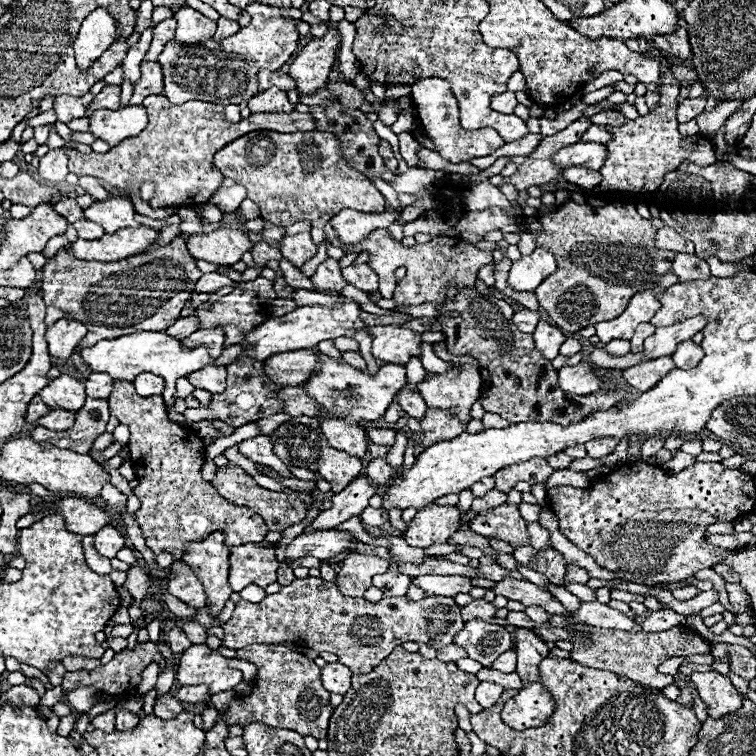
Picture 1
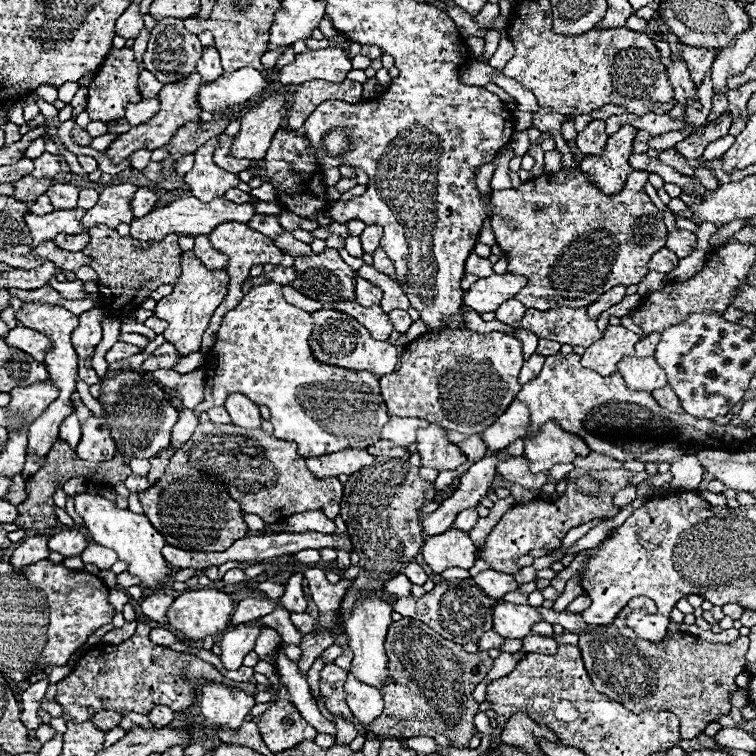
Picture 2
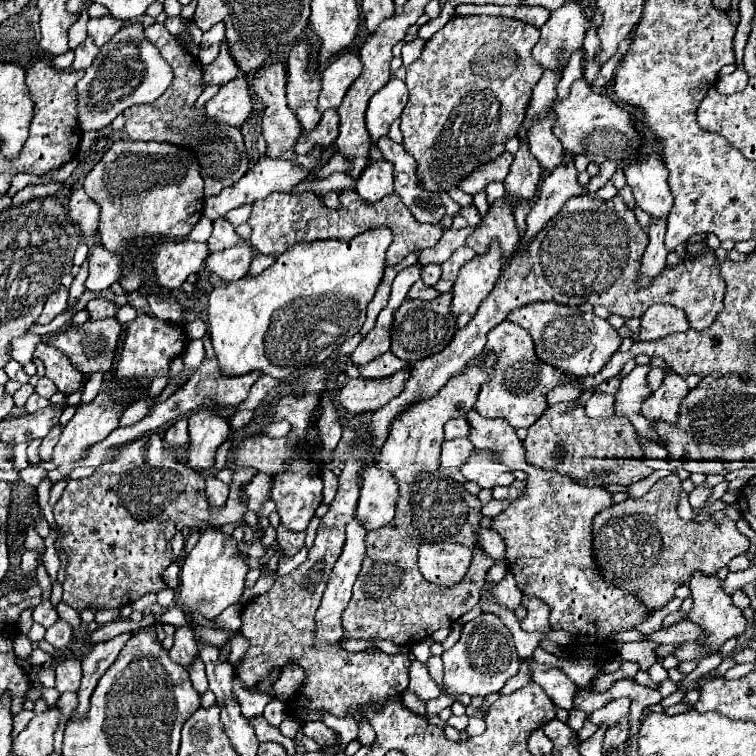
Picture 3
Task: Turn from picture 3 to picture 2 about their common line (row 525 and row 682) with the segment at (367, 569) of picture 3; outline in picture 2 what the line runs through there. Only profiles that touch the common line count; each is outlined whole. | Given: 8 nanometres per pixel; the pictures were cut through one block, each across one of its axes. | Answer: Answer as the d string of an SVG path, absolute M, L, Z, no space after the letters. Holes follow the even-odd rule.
M402 618L392 622L386 634L386 654L388 654L388 682L382 688L384 696L384 714L370 722L370 732L378 738L414 738L414 736L428 736L434 738L436 734L444 734L450 738L454 748L468 748L468 742L474 734L474 716L478 714L478 704L472 698L472 690L478 682L486 678L492 668L492 658L486 652L470 654L460 644L452 640L444 640L438 632L428 628L424 622Z

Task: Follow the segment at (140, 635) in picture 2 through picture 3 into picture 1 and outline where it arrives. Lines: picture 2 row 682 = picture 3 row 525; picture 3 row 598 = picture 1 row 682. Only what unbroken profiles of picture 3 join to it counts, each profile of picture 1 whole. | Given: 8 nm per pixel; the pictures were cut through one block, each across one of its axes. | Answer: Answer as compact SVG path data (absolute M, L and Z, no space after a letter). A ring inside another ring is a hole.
M146 642L146 644L138 644L134 650L122 650L118 654L114 654L114 658L108 662L108 664L102 664L94 670L78 670L78 672L66 672L64 674L64 682L62 682L62 688L66 692L74 690L74 688L80 688L80 686L94 686L96 690L100 692L106 692L106 694L112 694L116 698L124 698L128 694L132 694L130 690L136 688L136 684L140 682L140 674L142 670L150 664L150 662L160 662L160 668L166 666L166 660L160 656L160 652L156 650L156 642Z

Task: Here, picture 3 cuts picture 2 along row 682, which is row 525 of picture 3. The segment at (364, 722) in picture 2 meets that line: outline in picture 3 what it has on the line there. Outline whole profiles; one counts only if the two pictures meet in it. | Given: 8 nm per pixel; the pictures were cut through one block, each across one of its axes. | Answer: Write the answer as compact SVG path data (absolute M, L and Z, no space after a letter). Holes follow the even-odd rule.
M352 518L348 524L346 524L346 542L344 542L344 548L342 548L342 554L338 556L338 562L330 574L330 580L328 580L328 586L326 586L326 592L324 592L324 598L322 598L322 604L316 612L316 638L320 640L328 640L328 642L338 642L342 640L342 624L340 624L340 616L350 600L350 594L352 594L352 586L356 582L356 576L360 572L360 564L364 560L364 552L366 552L366 544L364 544L364 536L366 536L366 528L364 524L360 524L360 520Z

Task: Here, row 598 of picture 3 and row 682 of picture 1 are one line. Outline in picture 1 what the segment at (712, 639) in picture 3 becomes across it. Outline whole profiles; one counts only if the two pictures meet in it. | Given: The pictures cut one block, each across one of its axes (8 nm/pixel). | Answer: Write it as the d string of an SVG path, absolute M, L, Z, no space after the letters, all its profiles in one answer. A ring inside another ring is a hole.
M714 670L694 672L690 680L694 682L700 698L706 702L710 718L722 718L730 712L736 712L742 706L744 698L732 686L730 678L726 678L724 674Z

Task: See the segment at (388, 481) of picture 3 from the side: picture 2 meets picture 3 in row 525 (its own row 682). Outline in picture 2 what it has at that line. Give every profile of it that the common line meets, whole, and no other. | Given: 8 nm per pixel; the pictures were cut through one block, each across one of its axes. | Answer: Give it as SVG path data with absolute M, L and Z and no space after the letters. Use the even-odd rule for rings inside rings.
M378 594L372 596L362 596L354 610L352 616L348 618L344 632L348 636L348 646L354 654L352 658L352 674L364 682L370 684L374 688L382 688L386 684L386 676L388 676L388 660L386 660L386 652L384 652L384 638L388 632L388 626L392 624L392 606L388 602L382 602Z

